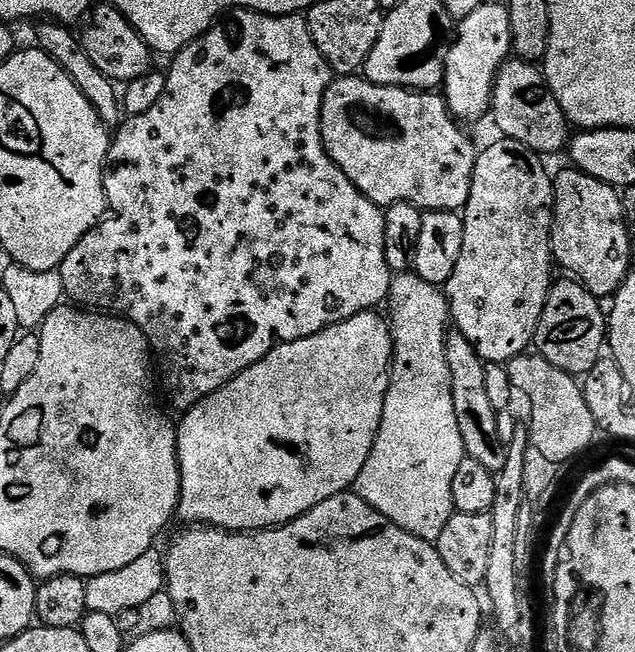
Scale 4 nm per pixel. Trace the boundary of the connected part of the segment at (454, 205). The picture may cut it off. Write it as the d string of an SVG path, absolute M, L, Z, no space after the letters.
M360 74L333 79L332 85L324 92L324 101L320 107L320 133L324 139L324 148L328 151L328 157L340 167L342 174L346 174L346 178L350 178L350 182L354 182L354 186L362 195L370 198L370 202L381 206L409 203L415 208L429 212L460 212L464 209L466 202L470 198L470 182L474 174L478 148L472 145L471 138L459 127L463 128L456 117L453 116L451 110L448 109L448 103L444 100L443 95L437 94L432 90L382 86L381 84L365 80L363 75Z

